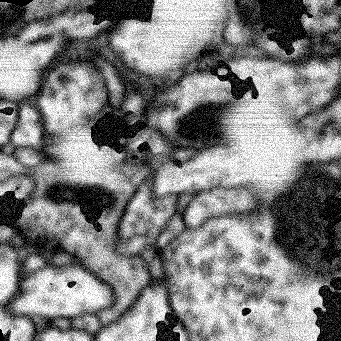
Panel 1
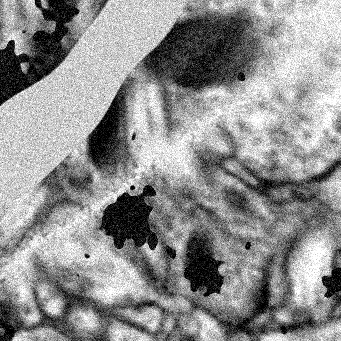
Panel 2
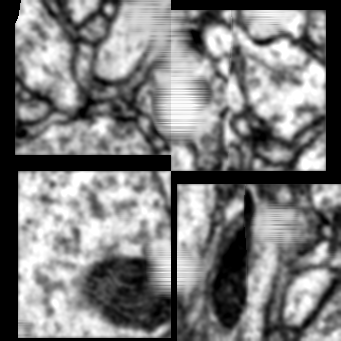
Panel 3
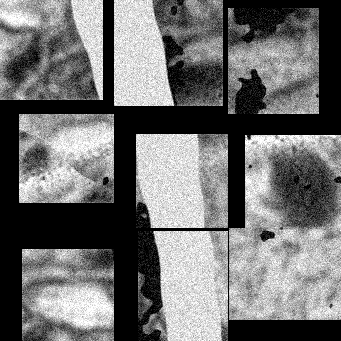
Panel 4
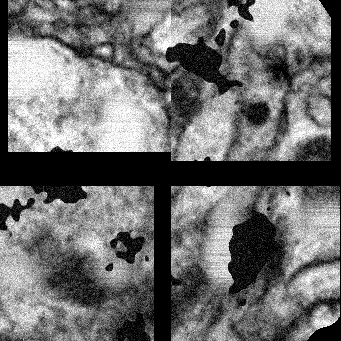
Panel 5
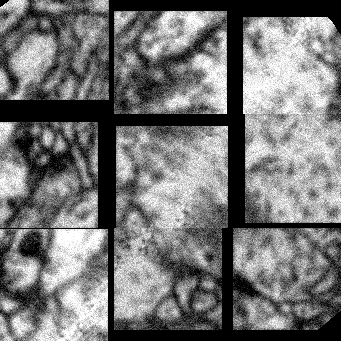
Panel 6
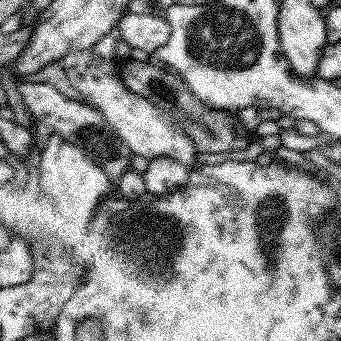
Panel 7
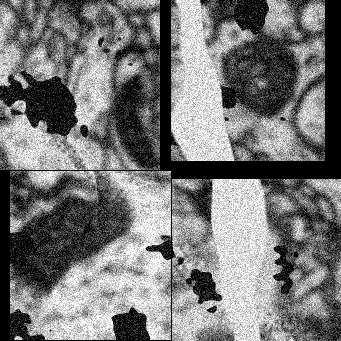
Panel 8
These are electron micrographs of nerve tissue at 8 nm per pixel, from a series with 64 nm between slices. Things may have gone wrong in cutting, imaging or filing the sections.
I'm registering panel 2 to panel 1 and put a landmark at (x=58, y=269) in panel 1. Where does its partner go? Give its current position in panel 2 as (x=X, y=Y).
(x=286, y=291)

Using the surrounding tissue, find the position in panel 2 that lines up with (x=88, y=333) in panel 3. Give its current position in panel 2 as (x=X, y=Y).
(x=229, y=0)

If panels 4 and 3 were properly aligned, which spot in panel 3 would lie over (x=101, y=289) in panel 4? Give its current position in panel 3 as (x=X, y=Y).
(x=130, y=77)

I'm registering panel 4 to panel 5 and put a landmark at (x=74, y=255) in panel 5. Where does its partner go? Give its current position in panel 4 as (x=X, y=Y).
(x=289, y=192)

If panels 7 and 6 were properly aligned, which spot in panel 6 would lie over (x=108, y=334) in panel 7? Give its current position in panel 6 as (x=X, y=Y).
(x=297, y=251)

